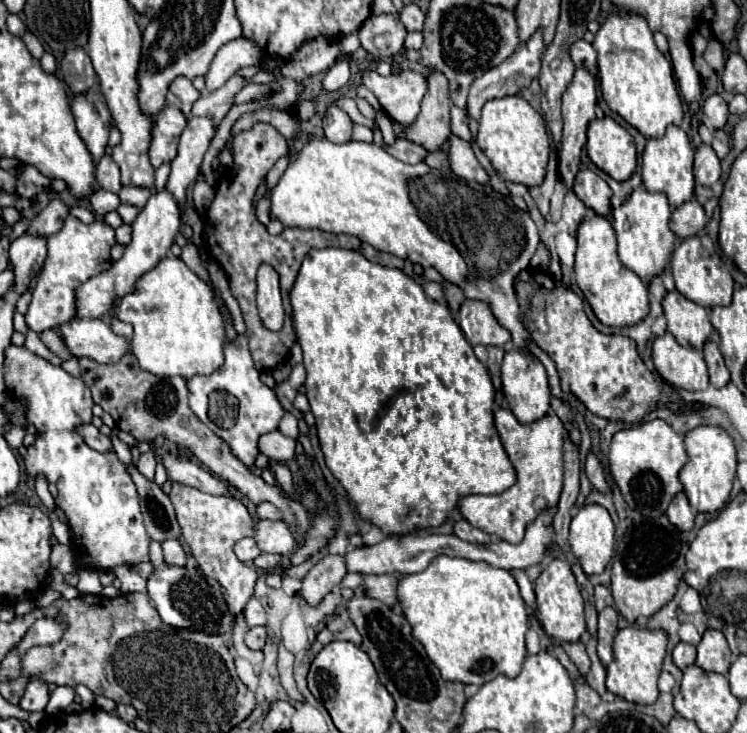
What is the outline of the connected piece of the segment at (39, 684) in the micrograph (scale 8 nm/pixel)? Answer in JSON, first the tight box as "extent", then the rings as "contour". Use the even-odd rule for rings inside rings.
{"extent":[19,677,49,711],"contour":[[[29,677],[25,695],[21,697],[19,707],[27,711],[43,711],[49,701],[49,685],[39,677]]]}

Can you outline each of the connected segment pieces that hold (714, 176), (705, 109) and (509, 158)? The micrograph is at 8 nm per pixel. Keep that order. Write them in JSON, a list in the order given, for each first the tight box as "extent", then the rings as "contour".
[{"extent":[695,145,721,187],"contour":[[[699,145],[695,151],[695,181],[699,185],[711,187],[721,177],[721,165],[719,157],[715,155],[711,145]]]},{"extent":[701,95,727,129],"contour":[[[709,95],[701,107],[701,121],[709,129],[723,129],[727,123],[727,103],[721,95]]]},{"extent":[477,97,549,187],"contour":[[[501,97],[485,103],[479,119],[477,145],[489,157],[497,175],[511,183],[535,187],[543,183],[549,161],[549,135],[543,117],[521,97]]]}]

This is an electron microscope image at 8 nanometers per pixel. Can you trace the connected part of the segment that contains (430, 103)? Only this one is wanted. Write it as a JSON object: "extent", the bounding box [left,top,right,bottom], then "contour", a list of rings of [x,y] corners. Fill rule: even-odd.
{"extent":[405,71,451,153],"contour":[[[431,71],[427,81],[429,81],[429,91],[421,101],[421,113],[417,115],[413,125],[405,127],[405,139],[433,153],[451,135],[449,129],[451,101],[449,101],[447,79],[441,73]]]}

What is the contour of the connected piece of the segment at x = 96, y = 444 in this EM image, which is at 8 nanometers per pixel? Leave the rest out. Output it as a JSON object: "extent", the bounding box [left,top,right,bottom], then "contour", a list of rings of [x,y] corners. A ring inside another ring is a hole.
{"extent":[77,423,111,451],"contour":[[[85,423],[85,425],[79,425],[77,431],[79,431],[79,435],[83,437],[83,441],[85,441],[91,449],[95,449],[95,451],[111,451],[111,441],[109,441],[109,437],[101,435],[95,425]]]}

